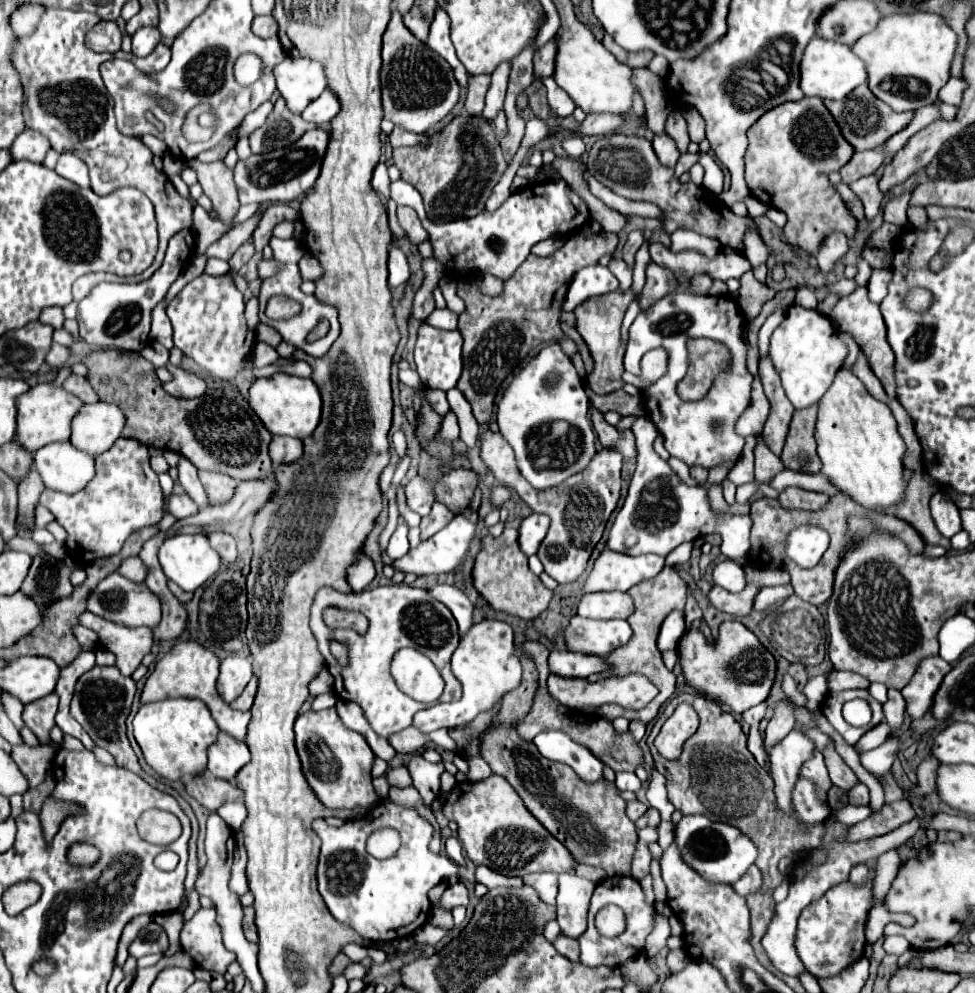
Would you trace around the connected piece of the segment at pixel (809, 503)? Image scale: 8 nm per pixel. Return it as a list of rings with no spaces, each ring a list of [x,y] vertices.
[[[786,488],[780,494],[780,502],[784,508],[802,508],[802,510],[818,510],[828,502],[828,494],[808,492],[802,488]]]

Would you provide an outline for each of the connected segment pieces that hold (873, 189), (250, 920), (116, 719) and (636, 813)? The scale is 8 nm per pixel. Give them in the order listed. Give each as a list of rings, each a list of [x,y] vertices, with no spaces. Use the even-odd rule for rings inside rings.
[[[873,174],[866,176],[866,178],[860,178],[854,184],[850,184],[850,188],[862,198],[866,218],[874,218],[880,210],[880,204],[882,204],[882,192],[878,188],[878,178]]]
[[[252,906],[244,908],[242,928],[244,928],[244,936],[246,936],[250,942],[256,942],[256,926],[254,926],[254,908],[252,908]]]
[[[116,666],[102,668],[102,670],[90,670],[90,672],[86,672],[86,674],[78,680],[78,684],[76,684],[74,698],[72,698],[72,710],[70,710],[70,712],[72,712],[72,716],[82,724],[82,728],[90,734],[90,738],[96,742],[96,746],[108,750],[108,752],[118,760],[118,766],[122,764],[122,768],[126,768],[126,770],[138,774],[140,778],[148,780],[154,788],[158,788],[158,790],[162,790],[162,792],[166,792],[166,794],[172,794],[172,796],[178,800],[180,808],[182,808],[182,810],[186,812],[186,816],[190,818],[190,822],[192,822],[192,838],[190,838],[190,844],[188,844],[190,858],[188,858],[188,876],[186,876],[186,882],[184,882],[186,896],[184,896],[182,908],[178,910],[178,912],[182,914],[182,912],[188,908],[188,894],[194,890],[194,882],[196,882],[196,878],[198,878],[198,862],[196,862],[198,820],[194,818],[194,812],[192,812],[190,804],[188,804],[176,790],[172,790],[170,786],[160,784],[156,778],[148,776],[148,774],[142,770],[142,766],[140,766],[140,762],[138,762],[138,758],[136,758],[136,754],[134,754],[130,742],[128,742],[128,736],[126,736],[126,718],[128,718],[128,714],[130,714],[134,696],[136,696],[136,682],[134,682],[132,678],[128,678],[128,676],[122,676]]]
[[[634,800],[634,802],[628,802],[628,808],[626,808],[626,814],[628,814],[628,818],[632,820],[632,822],[636,822],[644,812],[646,812],[646,804],[642,804],[642,802],[638,802],[638,800]]]

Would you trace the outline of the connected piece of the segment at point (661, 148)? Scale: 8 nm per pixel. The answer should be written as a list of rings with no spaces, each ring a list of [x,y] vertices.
[[[662,134],[662,136],[654,136],[652,138],[652,148],[656,152],[656,156],[660,160],[664,160],[666,168],[674,168],[678,162],[678,150],[674,146],[674,140],[670,140],[670,136]]]

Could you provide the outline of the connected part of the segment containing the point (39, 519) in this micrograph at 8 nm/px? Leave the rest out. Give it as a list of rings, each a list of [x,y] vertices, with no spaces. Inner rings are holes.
[[[36,506],[36,516],[34,516],[34,520],[36,520],[36,528],[44,528],[46,524],[50,524],[50,522],[54,520],[54,516],[52,516],[52,512],[46,510],[44,506]]]

